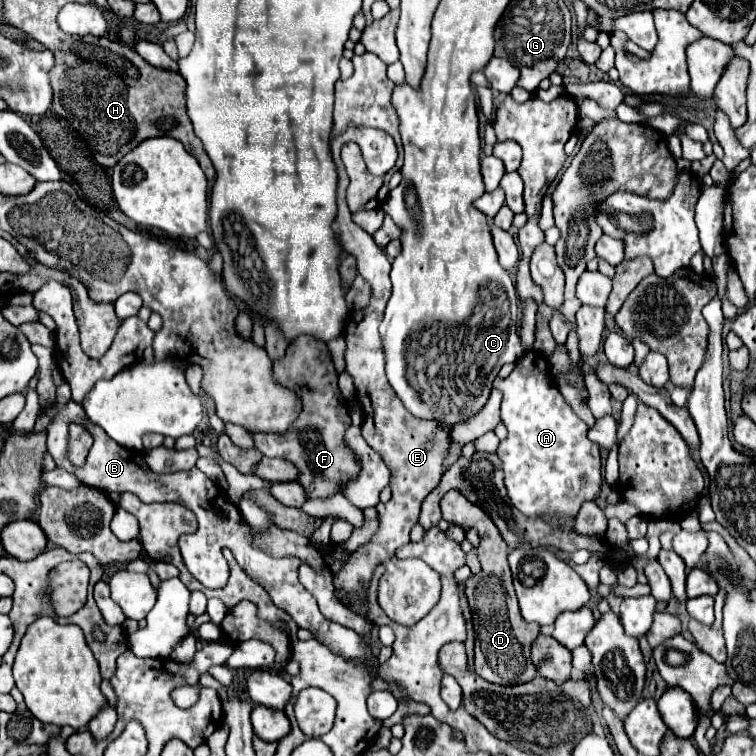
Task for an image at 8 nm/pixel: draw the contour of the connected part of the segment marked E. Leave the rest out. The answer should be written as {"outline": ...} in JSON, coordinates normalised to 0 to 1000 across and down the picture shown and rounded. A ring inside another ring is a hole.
{"outline":[[[462,167],[454,175],[454,179],[440,183],[440,188],[438,188],[440,212],[443,212],[446,225],[448,225],[448,249],[446,249],[448,280],[446,280],[446,288],[443,288],[443,307],[448,312],[448,320],[451,320],[454,331],[472,341],[475,362],[483,370],[488,370],[491,378],[493,378],[491,402],[488,402],[485,410],[478,413],[480,415],[478,426],[470,429],[470,444],[456,444],[456,450],[459,450],[459,466],[456,466],[459,492],[467,500],[470,519],[472,519],[472,532],[480,542],[480,561],[478,561],[480,579],[512,611],[512,616],[517,622],[517,648],[520,648],[520,659],[512,667],[499,669],[501,701],[499,701],[496,712],[485,722],[475,722],[462,735],[456,749],[448,757],[440,759],[443,780],[456,783],[459,791],[462,791],[462,788],[483,783],[485,770],[491,770],[491,765],[493,765],[496,749],[522,738],[522,728],[541,717],[541,704],[554,688],[554,675],[557,675],[560,659],[581,640],[581,635],[586,630],[586,606],[594,595],[594,569],[597,569],[597,563],[583,563],[578,556],[549,553],[546,548],[541,548],[536,542],[536,537],[530,532],[528,532],[528,540],[515,542],[515,532],[525,529],[525,524],[522,524],[520,513],[515,511],[515,505],[509,500],[509,468],[507,468],[507,455],[504,455],[504,444],[501,444],[499,434],[507,423],[507,413],[509,413],[512,397],[517,392],[517,370],[515,370],[517,347],[512,344],[507,328],[501,328],[496,323],[493,312],[485,310],[480,302],[475,302],[464,291],[464,280],[462,280],[459,265],[456,265],[456,251],[462,246],[462,235],[456,222],[454,222],[454,214],[448,209],[448,201],[451,201],[454,190],[459,188],[472,188],[475,190],[475,196],[480,201],[480,209],[483,209],[483,217],[485,217],[488,228],[496,230],[496,233],[507,233],[512,225],[517,225],[522,220],[525,193],[512,175],[467,167]]]}

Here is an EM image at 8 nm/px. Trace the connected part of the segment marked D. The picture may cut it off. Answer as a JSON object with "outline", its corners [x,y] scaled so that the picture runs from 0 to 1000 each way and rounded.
{"outline":[[[597,648],[583,661],[583,677],[599,680],[599,690],[610,698],[628,698],[636,704],[636,720],[631,725],[636,759],[623,762],[615,775],[615,786],[626,810],[628,828],[628,889],[655,905],[692,905],[710,894],[710,886],[702,876],[702,849],[713,841],[713,825],[700,825],[687,812],[684,788],[676,772],[676,754],[671,746],[673,722],[665,717],[657,696],[649,685],[634,675],[634,669],[623,667],[610,651]]]}

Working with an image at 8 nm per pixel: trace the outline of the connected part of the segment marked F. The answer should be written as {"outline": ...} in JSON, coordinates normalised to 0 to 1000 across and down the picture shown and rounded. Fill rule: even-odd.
{"outline":[[[396,444],[382,460],[374,476],[361,479],[364,503],[390,521],[401,532],[401,542],[390,561],[377,574],[335,574],[337,593],[356,606],[377,606],[396,619],[396,640],[409,659],[433,659],[451,651],[451,640],[475,627],[475,611],[454,590],[454,574],[464,561],[459,534],[446,513],[446,492],[438,479],[438,468],[430,452],[414,444]]]}

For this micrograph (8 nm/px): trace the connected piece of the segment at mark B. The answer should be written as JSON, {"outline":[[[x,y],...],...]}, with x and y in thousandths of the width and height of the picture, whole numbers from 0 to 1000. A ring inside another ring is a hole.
{"outline":[[[91,532],[86,542],[81,542],[73,556],[62,563],[62,595],[70,603],[73,614],[78,619],[86,619],[89,624],[99,627],[110,640],[131,646],[131,648],[142,648],[142,651],[173,651],[181,653],[189,664],[239,664],[242,669],[247,669],[255,680],[261,680],[262,700],[257,706],[239,709],[237,712],[237,725],[242,733],[242,741],[250,751],[250,757],[274,778],[295,778],[298,770],[302,769],[304,754],[302,745],[298,743],[292,725],[303,725],[311,735],[311,741],[316,743],[316,749],[337,767],[343,770],[353,786],[358,788],[361,799],[369,802],[372,807],[377,807],[396,831],[406,831],[414,836],[414,841],[430,852],[438,862],[459,870],[459,873],[470,873],[470,876],[480,876],[483,881],[499,881],[499,873],[491,868],[491,862],[483,857],[480,844],[456,831],[448,828],[443,823],[435,823],[427,817],[427,812],[422,810],[422,802],[417,796],[417,791],[411,791],[411,786],[398,775],[396,765],[393,765],[393,754],[398,741],[396,738],[361,738],[351,730],[345,730],[343,725],[337,725],[332,720],[332,706],[329,698],[324,696],[316,675],[303,667],[298,648],[287,646],[284,638],[279,638],[263,619],[253,619],[247,624],[234,624],[234,627],[205,627],[194,619],[189,601],[179,598],[179,595],[168,595],[163,590],[157,590],[155,585],[147,585],[147,579],[142,579],[142,574],[136,574],[136,566],[126,563],[123,558],[115,561],[115,569],[123,574],[126,585],[115,601],[115,608],[107,619],[97,616],[89,606],[89,593],[91,593],[91,569],[89,563],[94,558],[99,561],[110,561],[115,556],[115,550],[110,548],[110,540],[102,532]]]}

